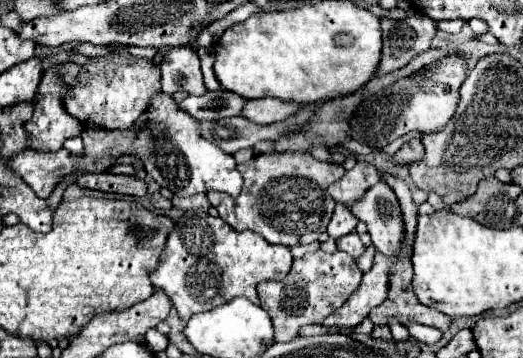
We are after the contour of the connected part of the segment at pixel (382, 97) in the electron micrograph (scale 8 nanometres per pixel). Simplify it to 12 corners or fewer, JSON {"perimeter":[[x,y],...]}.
{"perimeter":[[466,61],[366,97],[350,137],[384,149],[410,131],[440,131],[456,111]]}

